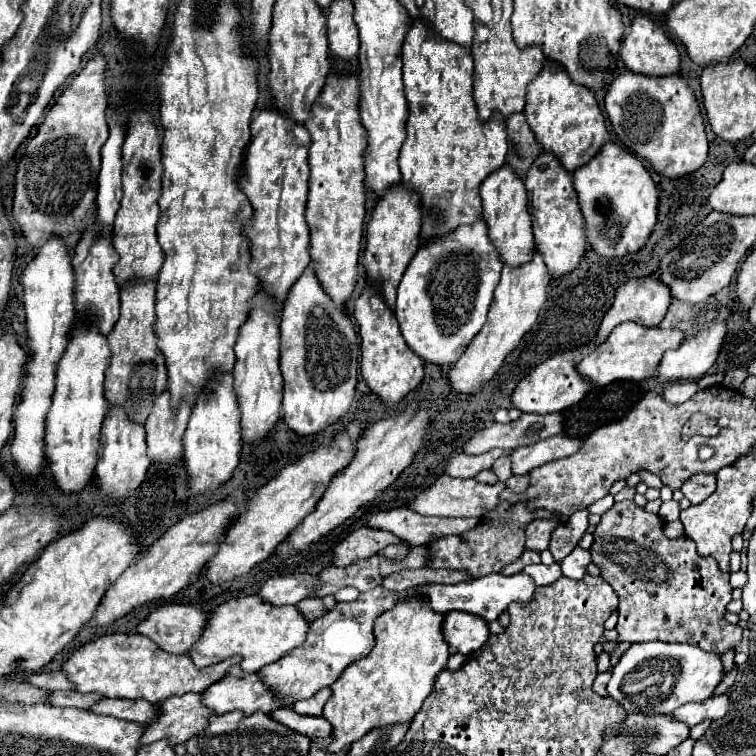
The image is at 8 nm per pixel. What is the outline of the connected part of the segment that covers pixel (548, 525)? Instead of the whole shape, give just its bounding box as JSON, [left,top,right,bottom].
[526,518,558,552]

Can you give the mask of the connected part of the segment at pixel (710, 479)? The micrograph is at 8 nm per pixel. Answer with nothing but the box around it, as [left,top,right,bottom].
[682,474,716,504]

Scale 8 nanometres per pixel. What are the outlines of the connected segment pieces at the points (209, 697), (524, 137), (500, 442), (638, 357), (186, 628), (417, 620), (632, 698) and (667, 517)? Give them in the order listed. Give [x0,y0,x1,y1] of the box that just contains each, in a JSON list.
[[202,666,280,716],[506,112,540,178],[462,414,562,454],[576,322,684,384],[136,604,206,654],[322,600,450,752],[608,642,722,714],[660,500,680,522]]

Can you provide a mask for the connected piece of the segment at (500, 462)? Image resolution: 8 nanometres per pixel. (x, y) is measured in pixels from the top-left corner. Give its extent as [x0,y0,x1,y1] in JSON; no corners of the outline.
[492,456,510,482]

